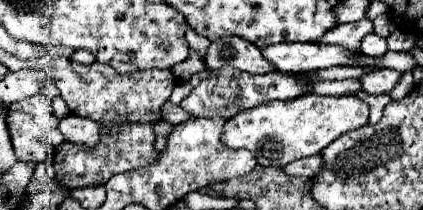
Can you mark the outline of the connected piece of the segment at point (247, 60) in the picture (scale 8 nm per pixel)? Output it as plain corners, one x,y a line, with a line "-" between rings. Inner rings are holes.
226,36
214,40
206,54
206,68
224,68
232,66
248,74
268,74
274,72
274,64
270,64
260,48
240,36

